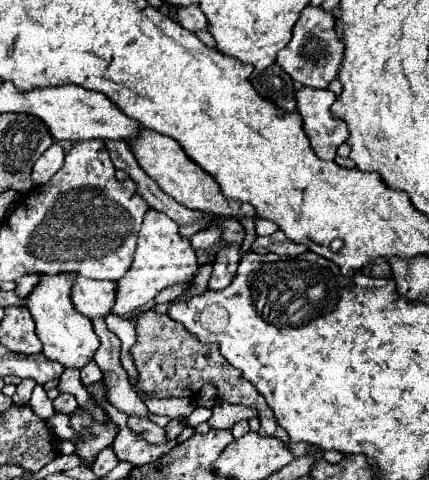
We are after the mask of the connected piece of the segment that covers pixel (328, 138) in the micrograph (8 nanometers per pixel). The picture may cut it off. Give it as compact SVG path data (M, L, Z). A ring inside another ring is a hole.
M303 87L295 93L295 99L297 109L303 117L303 129L309 135L317 157L333 161L339 145L345 143L349 137L345 121L333 117L331 113L331 105L337 97L329 89Z

